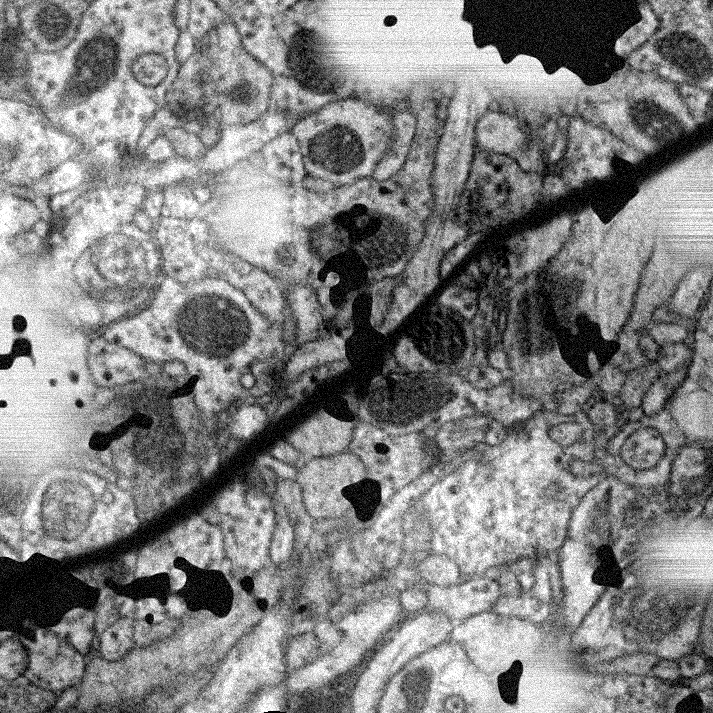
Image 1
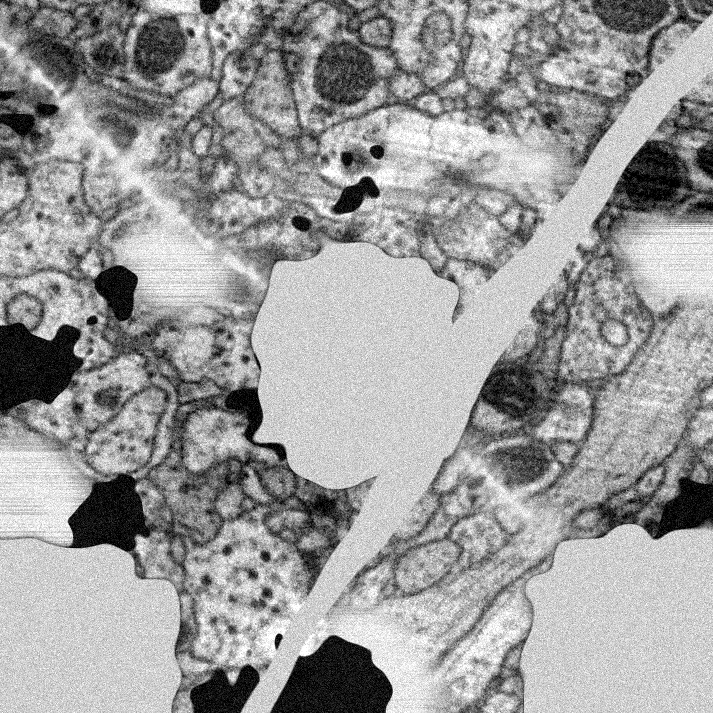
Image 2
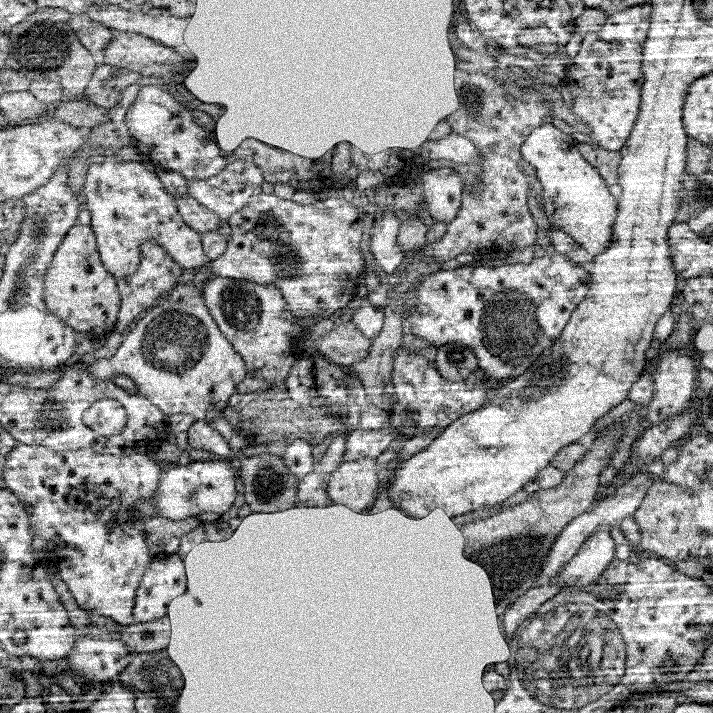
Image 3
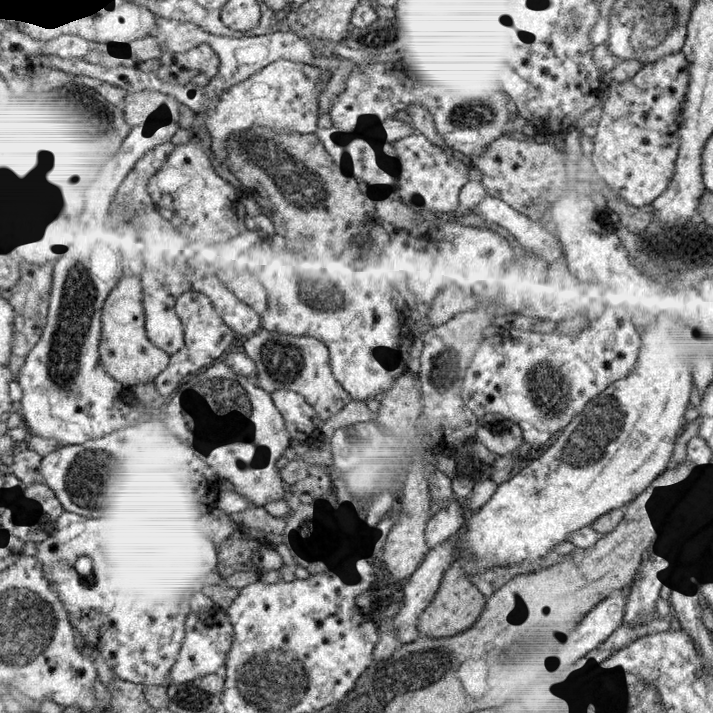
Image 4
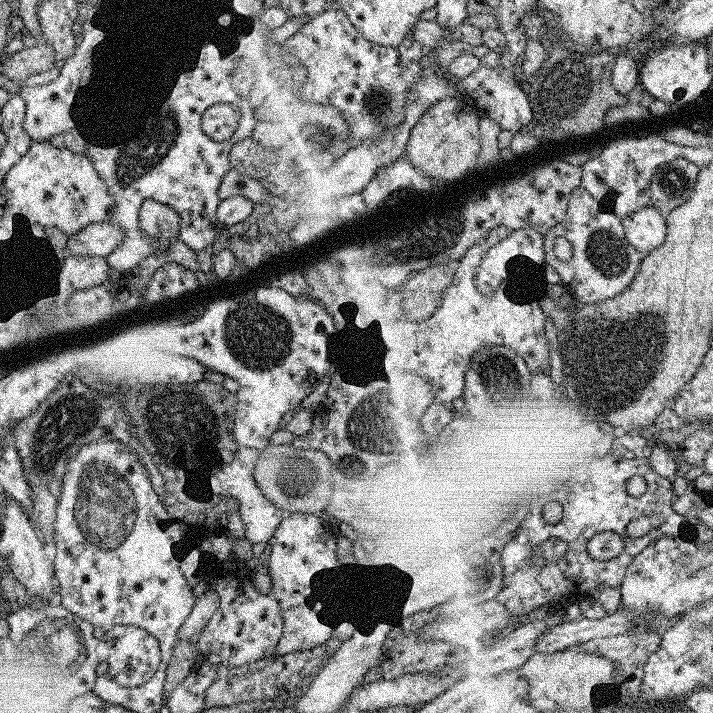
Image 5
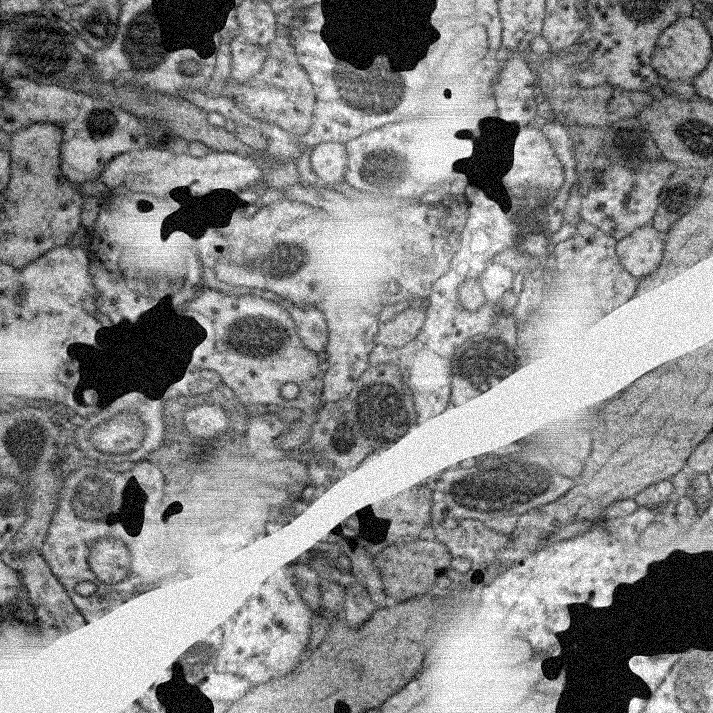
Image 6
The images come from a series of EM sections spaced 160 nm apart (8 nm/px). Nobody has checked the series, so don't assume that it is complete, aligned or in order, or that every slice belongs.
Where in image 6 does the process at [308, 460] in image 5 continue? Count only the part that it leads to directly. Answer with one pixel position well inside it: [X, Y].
[289, 476]

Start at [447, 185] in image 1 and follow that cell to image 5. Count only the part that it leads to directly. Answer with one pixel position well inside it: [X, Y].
[443, 350]

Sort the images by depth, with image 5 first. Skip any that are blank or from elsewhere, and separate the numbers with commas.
5, 1, 6, 2, 4, 3

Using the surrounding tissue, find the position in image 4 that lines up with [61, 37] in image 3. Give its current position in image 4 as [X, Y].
[88, 98]

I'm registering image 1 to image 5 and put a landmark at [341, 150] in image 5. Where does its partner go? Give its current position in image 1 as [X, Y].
[276, 100]

